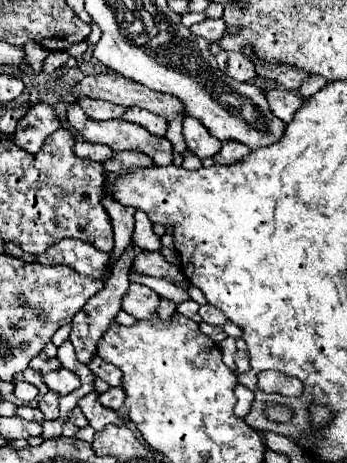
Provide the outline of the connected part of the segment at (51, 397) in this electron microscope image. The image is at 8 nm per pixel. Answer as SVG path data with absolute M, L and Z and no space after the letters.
M48 392L42 400L40 400L40 406L38 406L44 414L44 420L58 420L60 412L58 412L58 394L54 392Z

